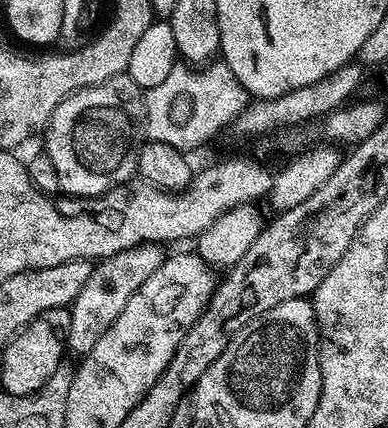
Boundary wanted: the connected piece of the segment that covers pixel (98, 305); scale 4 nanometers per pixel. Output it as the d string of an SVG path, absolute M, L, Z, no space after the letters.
M158 243L137 245L111 257L101 258L93 266L88 283L84 285L73 305L69 306L70 325L66 329L64 342L65 348L69 352L71 349L72 352L78 353L77 355L85 355L92 351L92 347L96 347L100 335L104 335L104 331L108 331L108 327L116 319L116 315L120 315L120 311L124 311L124 303L128 303L128 299L132 299L132 295L140 287L140 283L144 283L144 279L148 279L148 275L152 275L152 271L156 271L156 267L162 265L164 260L162 249L163 246Z

